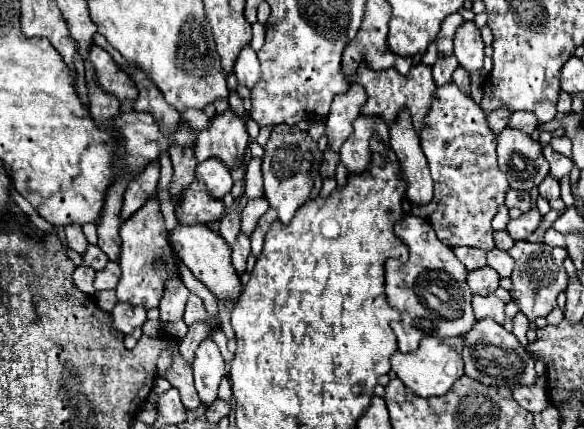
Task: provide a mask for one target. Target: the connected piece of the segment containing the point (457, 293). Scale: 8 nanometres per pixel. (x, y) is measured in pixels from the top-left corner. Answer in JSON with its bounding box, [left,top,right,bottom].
[384,215,476,351]

